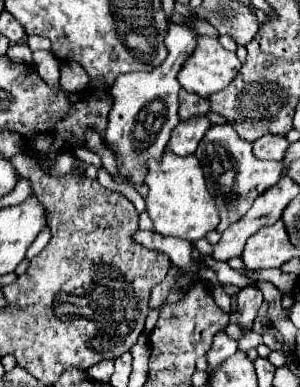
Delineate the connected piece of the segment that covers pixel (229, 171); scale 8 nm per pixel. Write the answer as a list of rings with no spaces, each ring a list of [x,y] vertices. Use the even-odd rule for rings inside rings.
[[[213,126],[201,140],[201,144],[195,150],[195,156],[201,162],[201,168],[205,172],[209,194],[213,196],[221,222],[217,226],[217,232],[223,232],[229,224],[241,220],[257,196],[261,196],[267,188],[277,184],[277,180],[283,174],[283,164],[277,160],[259,160],[253,156],[251,142],[239,138],[239,134],[229,126]]]

